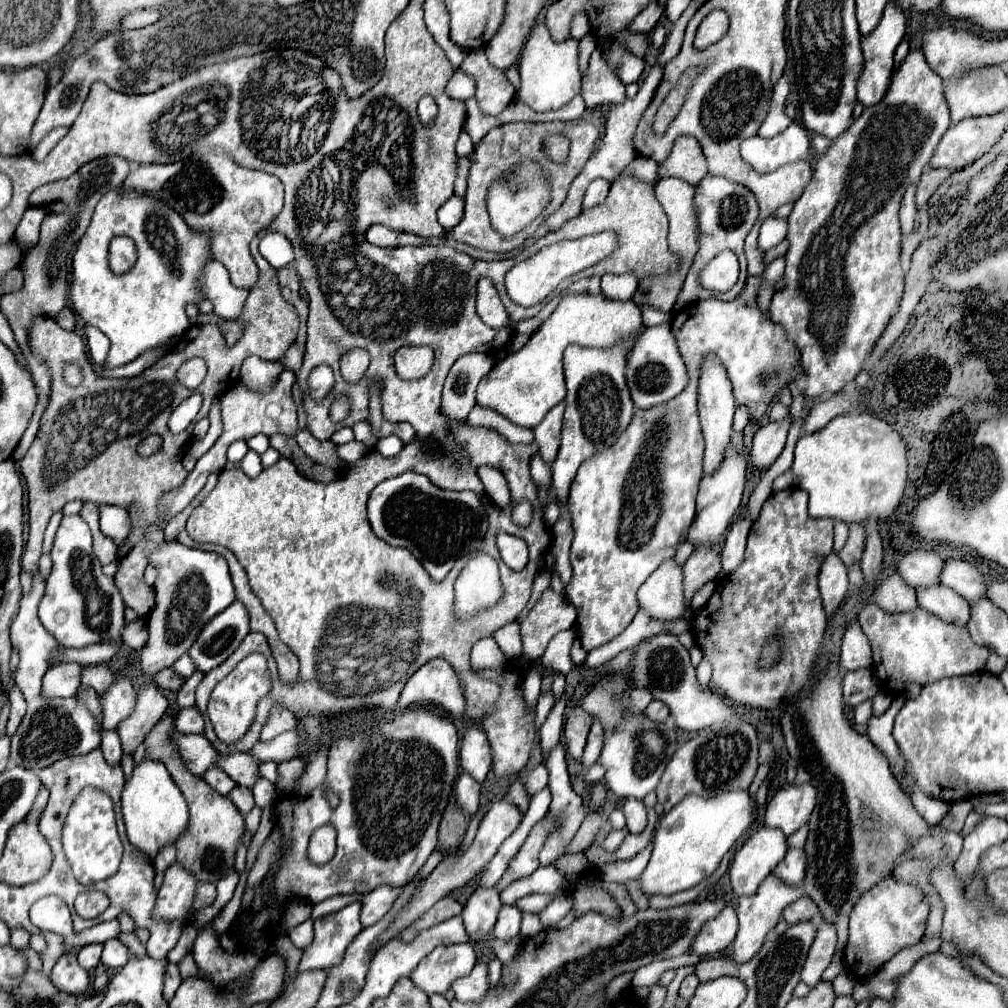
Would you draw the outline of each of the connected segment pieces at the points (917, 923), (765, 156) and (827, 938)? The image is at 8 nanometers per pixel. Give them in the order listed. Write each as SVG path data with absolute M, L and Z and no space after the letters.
M888 876L872 890L864 892L850 914L850 936L844 952L850 974L854 974L856 978L870 976L896 952L920 942L926 930L928 914L930 904L918 884L902 882L894 876Z
M790 122L790 126L774 136L774 138L760 138L752 136L742 142L740 146L742 158L754 166L754 170L766 174L796 160L810 160L810 136L806 130Z
M824 918L818 920L816 938L814 938L810 952L808 952L808 958L802 966L800 978L804 984L814 988L820 982L822 972L828 968L828 964L832 960L834 946L836 946L836 926L832 926L832 922L824 922Z

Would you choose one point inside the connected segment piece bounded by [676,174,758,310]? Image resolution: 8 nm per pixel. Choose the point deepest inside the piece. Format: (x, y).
(726, 211)

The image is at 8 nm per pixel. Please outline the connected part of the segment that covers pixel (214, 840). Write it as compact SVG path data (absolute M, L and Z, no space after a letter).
M172 718L160 720L146 736L146 754L158 756L158 760L164 762L164 766L168 768L172 780L184 794L190 808L190 824L188 824L188 830L180 834L176 842L176 856L178 856L178 862L184 864L184 868L192 870L196 878L200 878L200 882L204 880L216 882L234 870L232 860L234 860L236 844L244 832L244 818L228 796L218 794L202 778L196 778L186 770L184 762L180 760L180 754L172 744L172 734L174 734L174 720Z

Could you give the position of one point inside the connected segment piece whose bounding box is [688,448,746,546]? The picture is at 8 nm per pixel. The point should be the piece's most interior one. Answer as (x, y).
(719, 495)

